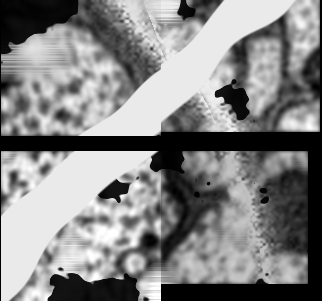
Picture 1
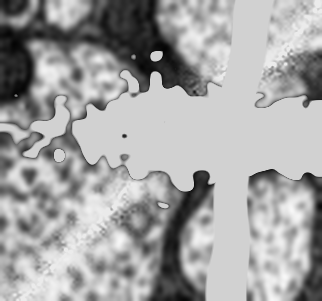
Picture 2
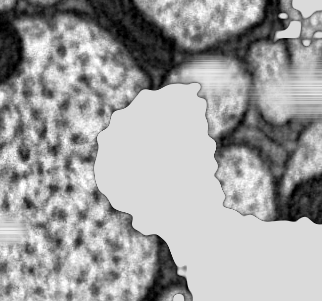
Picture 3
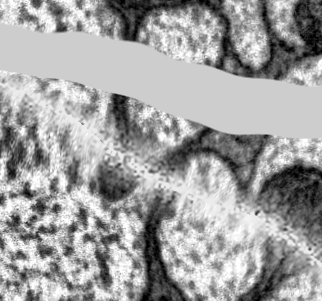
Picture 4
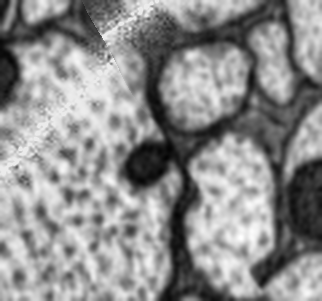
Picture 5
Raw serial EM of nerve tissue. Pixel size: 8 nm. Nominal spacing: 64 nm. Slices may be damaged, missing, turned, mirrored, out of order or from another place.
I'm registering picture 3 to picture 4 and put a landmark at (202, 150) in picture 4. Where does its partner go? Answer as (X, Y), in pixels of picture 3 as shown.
(234, 145)

